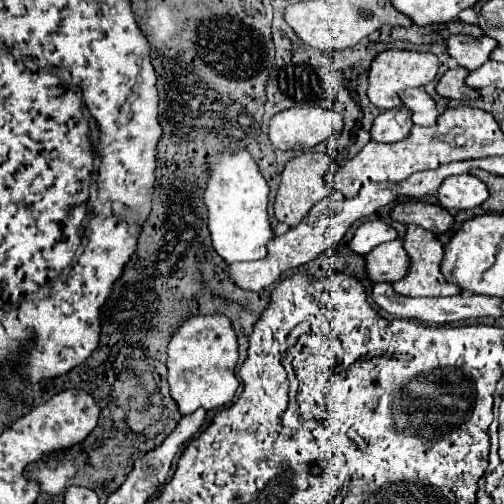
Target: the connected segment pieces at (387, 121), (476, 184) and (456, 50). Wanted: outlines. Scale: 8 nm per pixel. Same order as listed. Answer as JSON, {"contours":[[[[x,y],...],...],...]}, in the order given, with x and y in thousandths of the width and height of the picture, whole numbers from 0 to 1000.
{"contours":[[[[798,208],[798,212],[782,212],[782,216],[770,216],[770,220],[754,224],[742,236],[734,268],[750,284],[782,284],[782,280],[802,276],[813,264],[817,248],[821,244],[817,244],[813,216],[806,216]]],[[[925,343],[925,347],[885,351],[865,383],[865,395],[885,419],[905,423],[913,415],[940,415],[956,407],[968,395],[968,375],[948,351]]],[[[893,69],[885,77],[885,101],[893,113],[905,117],[905,125],[929,141],[940,141],[956,125],[972,117],[976,97],[988,85],[964,69],[956,73],[933,73],[933,69]]]]}

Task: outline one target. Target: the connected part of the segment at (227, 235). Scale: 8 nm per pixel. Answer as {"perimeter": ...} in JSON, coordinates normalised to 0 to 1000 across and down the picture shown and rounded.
{"perimeter":[[[440,300],[413,315],[413,359],[401,399],[413,415],[421,490],[448,518],[512,518],[528,510],[528,482],[544,470],[532,438],[532,363],[492,300]]]}

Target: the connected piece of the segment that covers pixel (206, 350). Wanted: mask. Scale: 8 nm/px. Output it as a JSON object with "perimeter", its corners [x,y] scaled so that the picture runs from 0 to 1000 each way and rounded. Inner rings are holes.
{"perimeter":[[[385,625],[341,669],[333,685],[333,764],[361,823],[393,808],[429,812],[452,804],[472,772],[464,724],[472,716],[472,669],[448,625]]]}

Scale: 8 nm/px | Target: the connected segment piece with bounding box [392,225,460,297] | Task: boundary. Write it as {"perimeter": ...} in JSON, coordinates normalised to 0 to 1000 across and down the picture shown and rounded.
{"perimeter":[[[806,446],[806,462],[802,462],[802,494],[810,502],[813,514],[813,530],[810,542],[794,554],[782,558],[778,569],[790,585],[806,585],[806,589],[869,589],[869,585],[909,585],[913,573],[901,569],[897,562],[889,562],[885,554],[877,554],[873,542],[873,518],[881,506],[881,486],[865,474],[861,462],[841,458],[829,446]]]}

